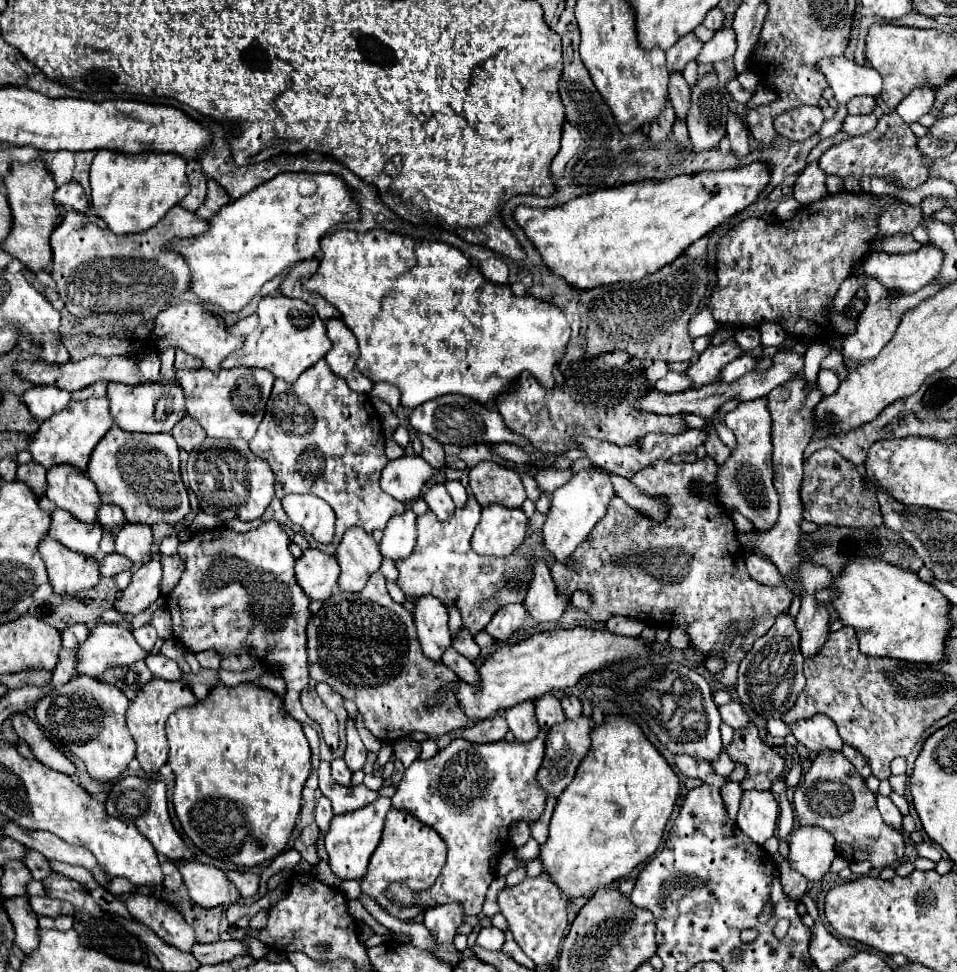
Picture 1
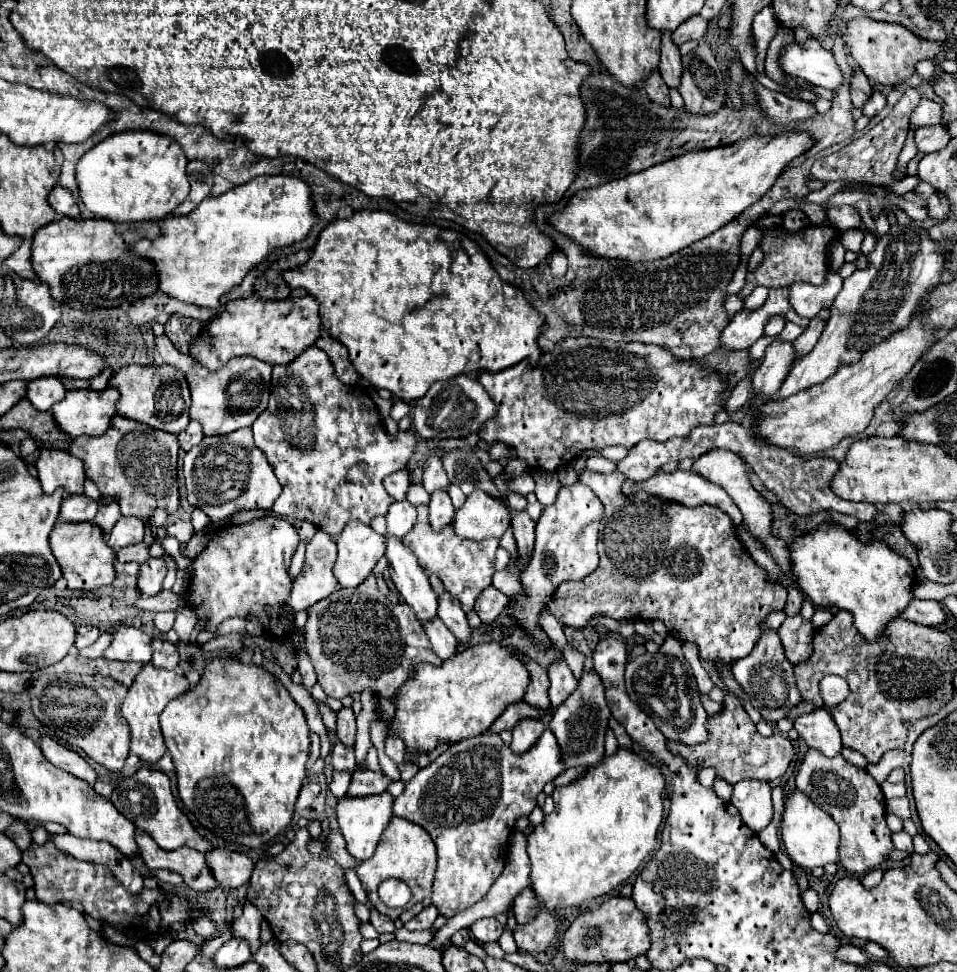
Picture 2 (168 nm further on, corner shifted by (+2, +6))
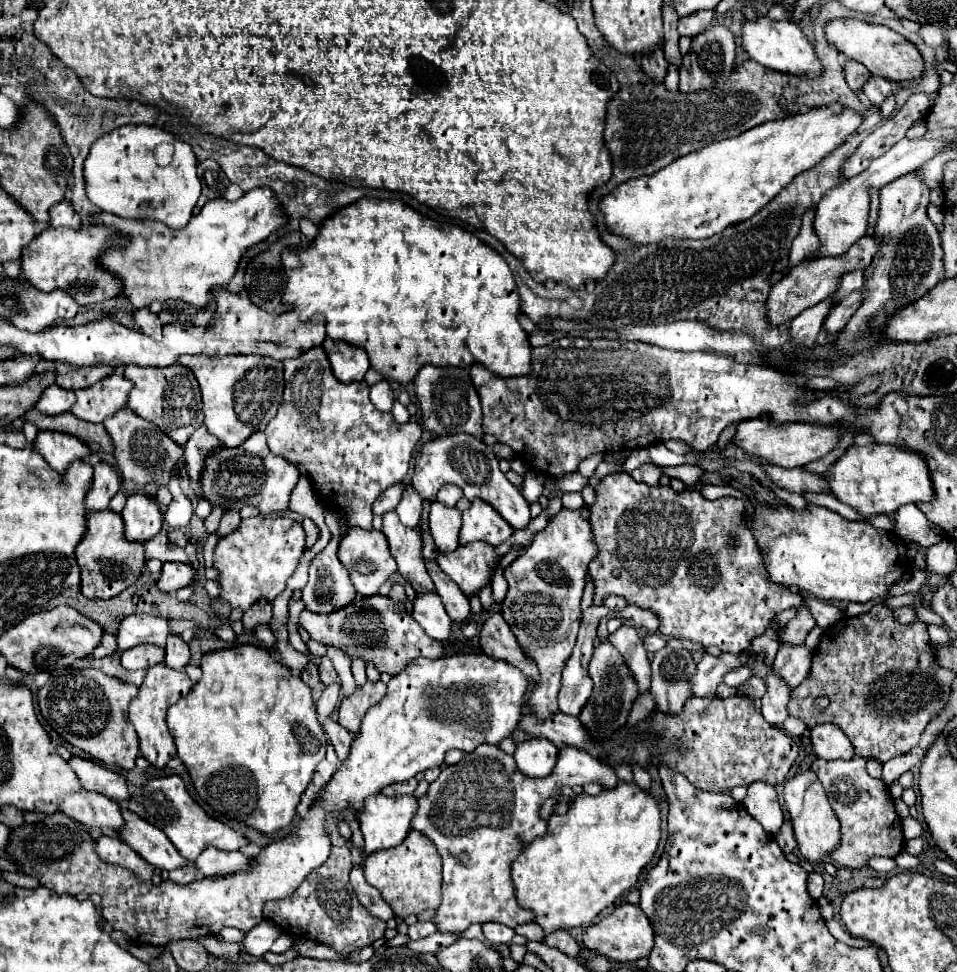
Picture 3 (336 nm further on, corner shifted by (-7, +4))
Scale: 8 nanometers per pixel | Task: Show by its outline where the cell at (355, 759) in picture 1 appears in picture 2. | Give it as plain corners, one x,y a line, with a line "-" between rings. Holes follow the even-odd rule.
341,708
337,712
337,738
345,746
355,744
355,714
351,708

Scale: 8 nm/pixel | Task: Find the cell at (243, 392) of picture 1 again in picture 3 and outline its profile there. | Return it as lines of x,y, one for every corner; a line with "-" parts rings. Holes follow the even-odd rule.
182,356
180,364
188,366
202,392
204,426
224,446
240,446
252,432
264,430
278,410
284,390
282,362
264,356
224,356
208,360
208,356

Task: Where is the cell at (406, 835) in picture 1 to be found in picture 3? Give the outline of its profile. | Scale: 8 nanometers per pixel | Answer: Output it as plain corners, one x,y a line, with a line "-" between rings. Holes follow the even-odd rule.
410,830
408,838
400,846
376,852
376,856
368,856
364,860
366,882
382,894
382,898
390,904
398,920
404,920
410,914
418,916
422,910
440,906
442,896
440,872
442,872
442,858
436,852
436,846
432,844
432,840
428,840
428,836
416,830

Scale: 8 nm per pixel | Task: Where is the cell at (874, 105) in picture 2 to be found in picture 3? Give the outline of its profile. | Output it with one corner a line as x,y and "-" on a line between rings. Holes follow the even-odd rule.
874,76
872,80
868,80
868,84
864,86
864,94
868,96
868,100
874,106
880,106
888,96
892,96
892,84
886,78
878,78

